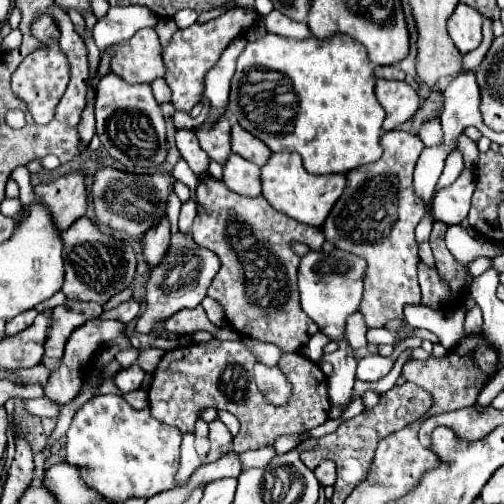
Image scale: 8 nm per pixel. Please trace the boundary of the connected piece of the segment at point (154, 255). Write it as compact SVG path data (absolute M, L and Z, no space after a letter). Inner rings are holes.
M164 218L160 224L156 224L150 232L146 232L144 242L144 258L148 262L148 268L154 268L162 256L166 256L166 248L170 248L170 222Z

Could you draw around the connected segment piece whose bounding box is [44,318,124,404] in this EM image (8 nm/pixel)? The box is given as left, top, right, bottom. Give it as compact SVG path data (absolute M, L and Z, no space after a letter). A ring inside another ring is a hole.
M94 318L94 320L88 320L88 324L82 324L78 326L72 334L70 334L70 340L66 342L66 350L64 350L64 356L62 356L62 362L60 366L50 374L50 380L44 388L46 396L58 404L66 404L70 400L74 400L82 388L82 368L84 364L90 360L90 356L104 344L104 342L110 342L114 340L116 336L120 336L124 330L124 324L122 322L116 322L116 320L102 320L102 318Z

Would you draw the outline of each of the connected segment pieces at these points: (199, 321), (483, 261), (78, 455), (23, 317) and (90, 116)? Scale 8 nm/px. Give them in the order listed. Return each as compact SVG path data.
M202 306L198 308L186 308L182 312L176 312L174 316L170 316L170 320L164 320L164 330L166 332L174 332L174 334L192 334L192 332L200 332L206 330L210 332L214 338L234 338L240 336L238 332L234 332L230 326L216 326L208 320L206 312Z
M478 256L478 258L474 258L474 260L468 264L468 270L470 270L472 276L480 276L480 274L488 268L488 264L490 264L490 258Z
M116 394L94 396L76 410L66 438L66 460L84 468L86 482L114 502L150 498L174 488L180 468L182 432L156 420L150 414L150 408L134 410L122 396Z
M30 308L30 310L26 310L26 312L20 312L18 316L14 316L14 320L10 320L10 322L6 324L6 334L8 334L8 336L14 336L14 334L22 332L24 328L28 328L28 326L34 322L36 316L38 316L38 310L36 310L36 308Z
M92 104L86 106L82 112L82 122L78 126L78 132L80 132L82 146L88 146L92 136L94 136L94 108L92 108Z

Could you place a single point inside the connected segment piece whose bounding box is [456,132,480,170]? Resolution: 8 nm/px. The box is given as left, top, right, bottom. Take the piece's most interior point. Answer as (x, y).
(466, 147)

